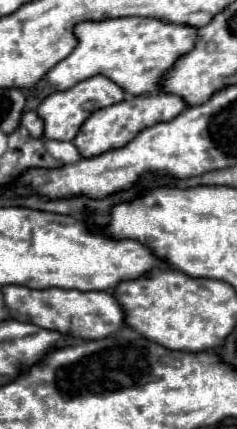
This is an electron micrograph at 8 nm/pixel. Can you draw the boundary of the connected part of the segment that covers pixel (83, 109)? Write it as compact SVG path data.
M94 76L88 80L78 82L74 88L64 90L64 92L52 92L48 98L44 98L36 110L36 114L42 118L44 122L44 136L52 138L52 140L74 140L74 136L78 134L80 126L84 124L84 120L94 112L100 110L102 106L112 106L124 100L124 90L120 86L116 86L112 80L108 80L106 76Z

